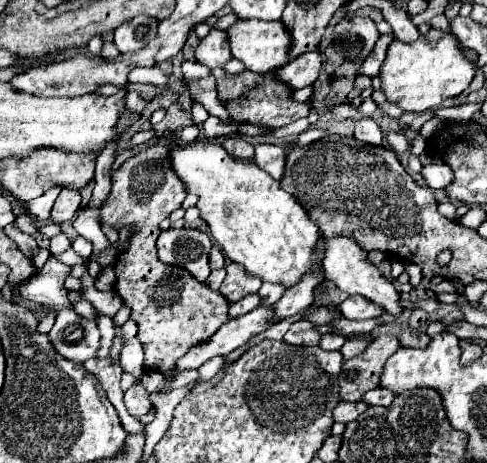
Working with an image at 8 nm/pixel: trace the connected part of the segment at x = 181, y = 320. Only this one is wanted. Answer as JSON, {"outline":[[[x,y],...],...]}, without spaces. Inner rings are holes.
{"outline":[[[172,133],[172,137],[162,139],[112,171],[112,189],[98,207],[100,225],[110,225],[112,221],[112,227],[116,229],[132,229],[128,239],[132,247],[126,247],[116,259],[116,293],[122,297],[124,305],[132,309],[130,319],[138,325],[136,337],[146,355],[144,369],[156,373],[170,373],[174,361],[178,361],[186,349],[202,345],[202,341],[208,341],[228,321],[228,301],[218,291],[212,291],[206,283],[190,277],[186,269],[158,261],[158,223],[176,211],[186,197],[182,181],[166,163],[168,145],[176,141],[178,139]]]}

